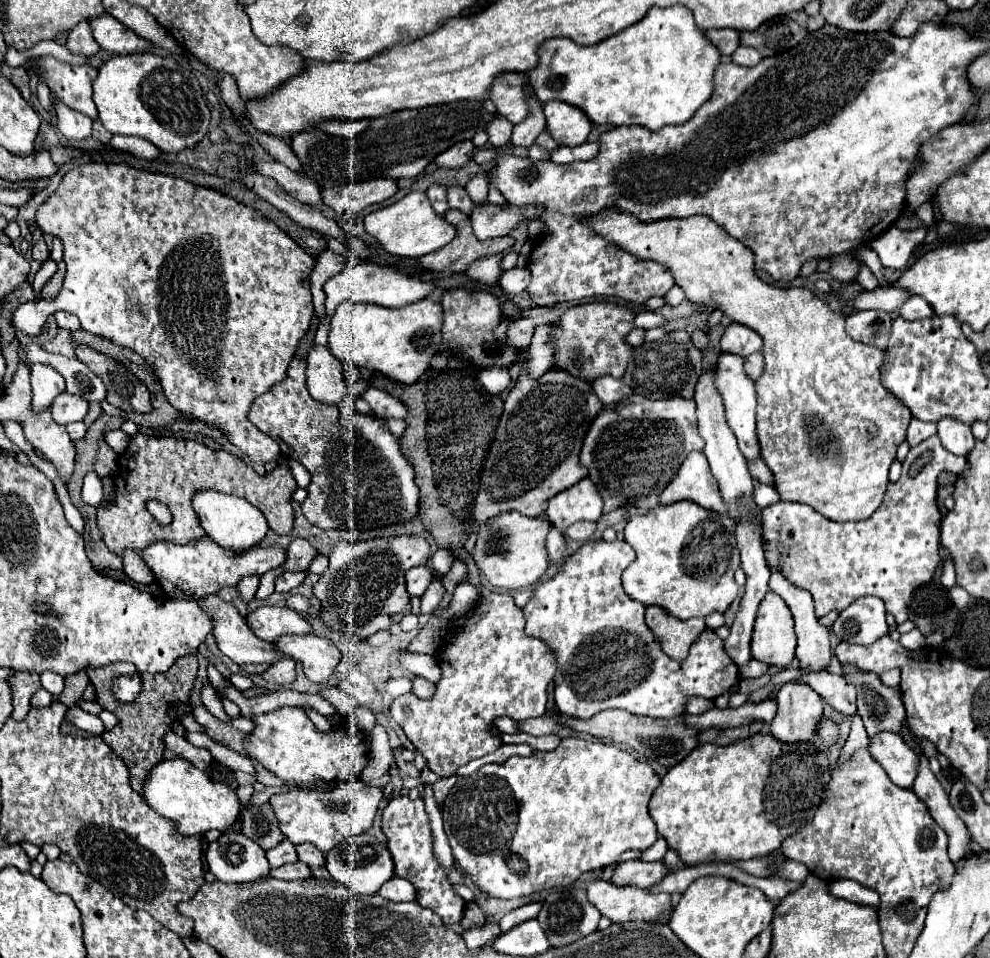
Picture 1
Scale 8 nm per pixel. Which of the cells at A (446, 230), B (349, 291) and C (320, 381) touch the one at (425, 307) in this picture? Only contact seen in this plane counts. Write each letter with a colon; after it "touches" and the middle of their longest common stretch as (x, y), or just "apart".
A: apart
B: touches (366, 302)
C: touches (333, 354)

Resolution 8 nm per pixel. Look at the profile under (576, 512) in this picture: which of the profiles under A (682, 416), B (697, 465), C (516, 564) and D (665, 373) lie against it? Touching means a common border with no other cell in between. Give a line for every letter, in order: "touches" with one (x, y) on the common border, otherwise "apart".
A: touches (598, 492)
B: apart
C: touches (548, 520)
D: apart

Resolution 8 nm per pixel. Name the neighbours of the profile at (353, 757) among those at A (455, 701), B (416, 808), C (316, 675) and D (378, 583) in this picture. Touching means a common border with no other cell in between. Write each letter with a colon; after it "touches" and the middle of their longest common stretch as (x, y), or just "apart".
A: apart
B: apart
C: apart
D: apart

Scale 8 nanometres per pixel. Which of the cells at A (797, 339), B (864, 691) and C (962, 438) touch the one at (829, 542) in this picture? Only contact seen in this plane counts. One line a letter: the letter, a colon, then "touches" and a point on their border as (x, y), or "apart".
A: touches (833, 520)
B: apart
C: touches (946, 447)

